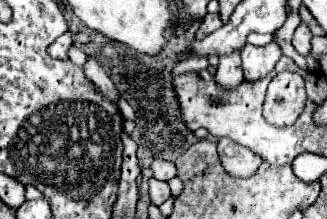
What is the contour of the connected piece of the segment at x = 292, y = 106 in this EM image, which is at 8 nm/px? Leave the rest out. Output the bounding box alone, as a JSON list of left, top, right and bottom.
[264,73,306,127]

